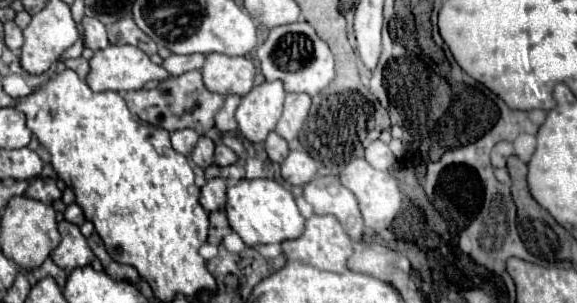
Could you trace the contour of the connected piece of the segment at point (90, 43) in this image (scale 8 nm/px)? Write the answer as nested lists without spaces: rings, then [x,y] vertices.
[[[83,17],[83,45],[87,49],[93,49],[93,51],[103,49],[103,47],[109,45],[105,25],[99,19]]]

